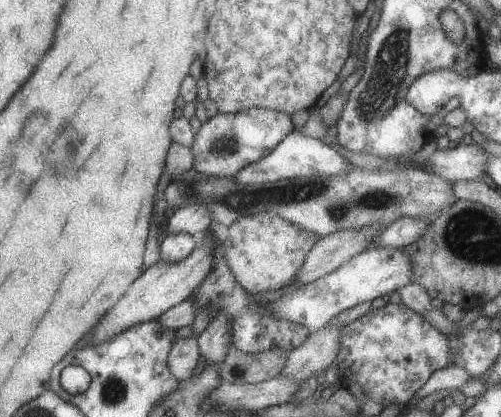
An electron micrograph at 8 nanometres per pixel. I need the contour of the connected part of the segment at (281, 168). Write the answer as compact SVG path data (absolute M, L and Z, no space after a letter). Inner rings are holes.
M295 129L286 134L285 138L278 142L269 154L238 170L233 176L233 180L243 186L270 183L279 179L293 177L311 178L319 175L338 175L346 173L350 168L353 168L353 166L335 149L323 144L319 139L303 136L298 129Z

